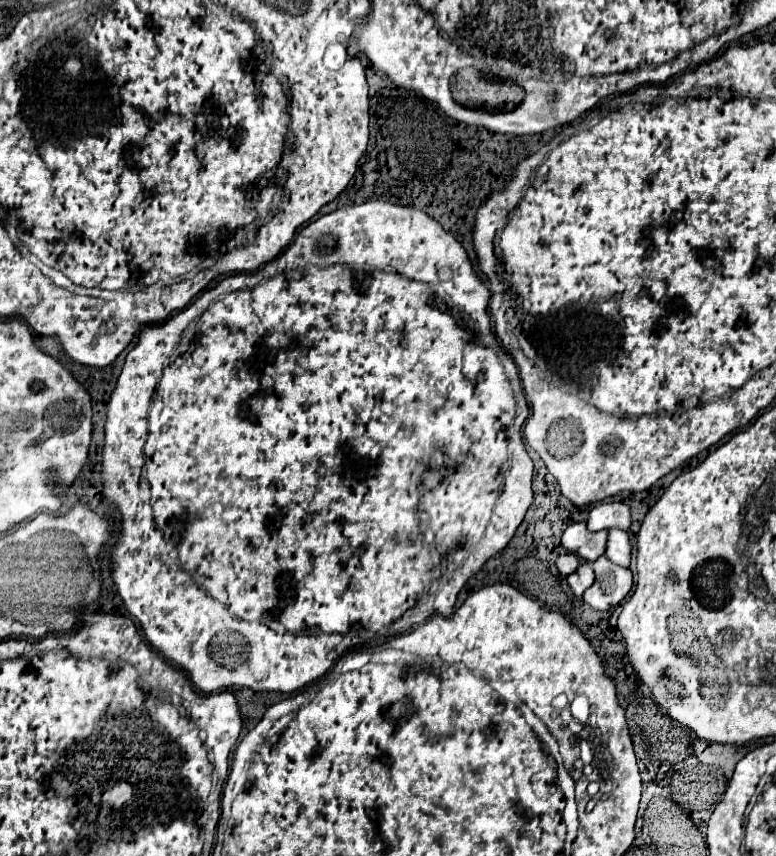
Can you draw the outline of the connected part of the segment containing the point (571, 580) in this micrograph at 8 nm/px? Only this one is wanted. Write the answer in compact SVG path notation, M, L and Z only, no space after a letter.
M581 563L579 569L567 577L567 583L569 583L573 595L581 599L585 589L593 583L593 567L591 567L591 563Z

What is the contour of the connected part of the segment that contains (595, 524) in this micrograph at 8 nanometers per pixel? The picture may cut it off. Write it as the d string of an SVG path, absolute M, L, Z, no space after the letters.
M601 503L591 509L587 527L589 531L603 531L603 529L613 529L613 527L629 531L631 511L625 503Z

